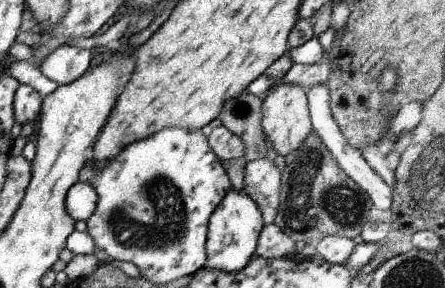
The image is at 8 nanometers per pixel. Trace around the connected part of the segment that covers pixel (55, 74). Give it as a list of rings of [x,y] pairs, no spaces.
[[[62,45],[44,58],[39,69],[58,85],[67,85],[78,81],[87,72],[92,58],[90,49]]]

